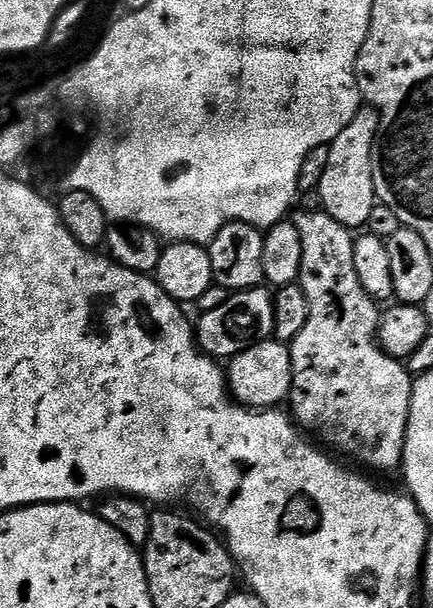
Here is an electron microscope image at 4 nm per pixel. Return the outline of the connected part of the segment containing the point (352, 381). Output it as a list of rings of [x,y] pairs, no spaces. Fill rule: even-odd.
[[[324,209],[298,210],[296,214],[292,216],[291,222],[299,229],[299,238],[303,241],[299,286],[303,293],[307,293],[309,316],[307,325],[303,325],[303,333],[299,333],[299,337],[295,337],[289,347],[293,389],[288,402],[293,403],[292,418],[298,428],[306,432],[314,431],[318,435],[316,438],[326,448],[334,447],[329,449],[338,456],[350,455],[354,464],[362,463],[357,465],[370,467],[365,468],[370,472],[393,471],[396,467],[398,470],[405,457],[405,434],[409,424],[414,376],[402,360],[393,359],[381,348],[379,332],[383,311],[366,293],[363,285],[359,285],[359,273],[355,273],[353,256],[354,232],[339,225],[339,221],[335,221],[335,217],[328,215]]]

